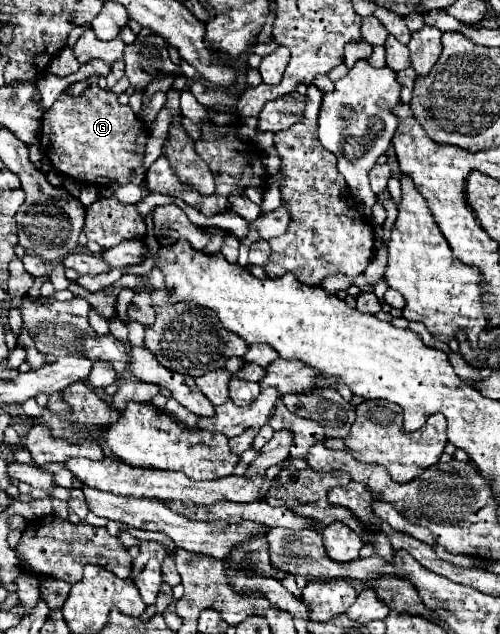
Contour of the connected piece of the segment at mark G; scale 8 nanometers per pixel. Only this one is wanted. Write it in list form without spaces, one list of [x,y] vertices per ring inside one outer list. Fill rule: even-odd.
[[[97,76],[89,78],[89,88],[77,96],[59,96],[59,100],[43,114],[43,126],[41,126],[41,150],[45,152],[45,156],[51,160],[53,168],[59,170],[61,174],[67,174],[79,182],[85,184],[139,184],[145,176],[145,168],[143,168],[143,154],[145,154],[145,142],[147,142],[147,126],[133,114],[131,106],[127,106],[127,110],[119,104],[117,94],[113,94],[111,90],[101,90],[97,86]]]

